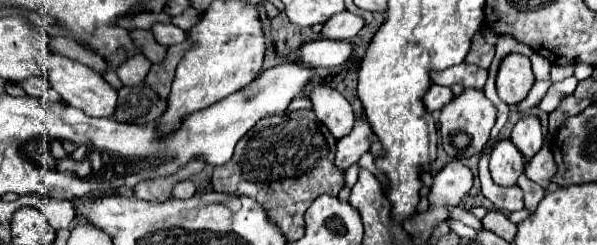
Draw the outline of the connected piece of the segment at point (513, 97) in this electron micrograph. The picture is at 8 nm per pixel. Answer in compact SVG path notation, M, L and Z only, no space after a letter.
M510 53L502 59L496 75L496 91L504 103L516 105L526 99L532 83L534 75L530 69L530 59L526 55Z

